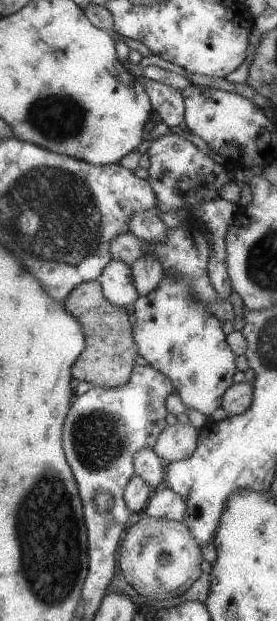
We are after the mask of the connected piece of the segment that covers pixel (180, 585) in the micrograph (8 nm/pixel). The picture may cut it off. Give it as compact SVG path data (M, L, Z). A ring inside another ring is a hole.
M142 517L127 528L116 552L123 578L137 594L148 600L182 595L201 574L200 547L182 521Z

